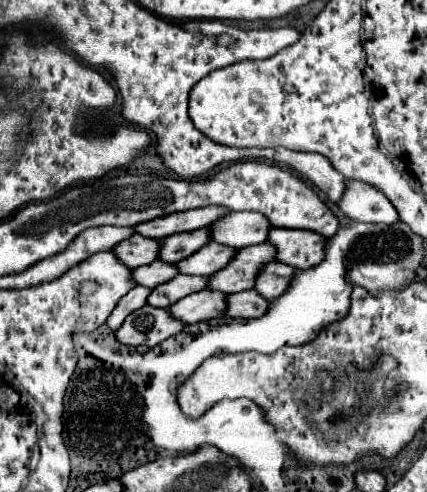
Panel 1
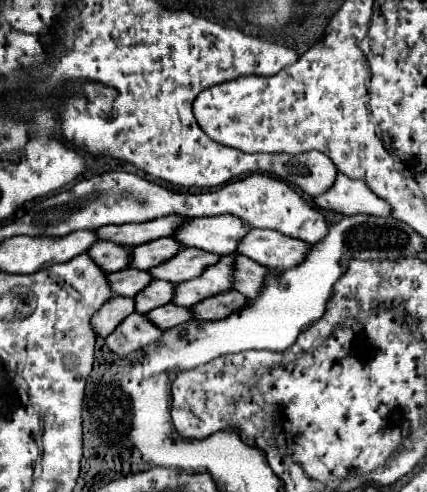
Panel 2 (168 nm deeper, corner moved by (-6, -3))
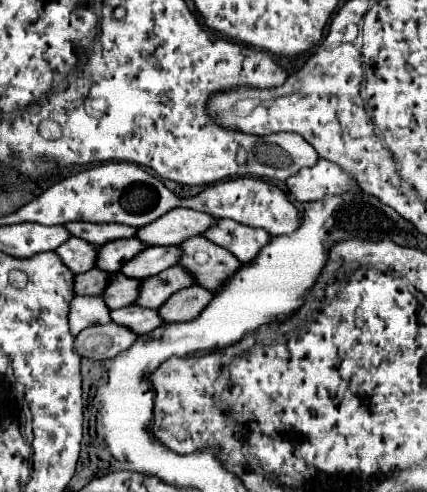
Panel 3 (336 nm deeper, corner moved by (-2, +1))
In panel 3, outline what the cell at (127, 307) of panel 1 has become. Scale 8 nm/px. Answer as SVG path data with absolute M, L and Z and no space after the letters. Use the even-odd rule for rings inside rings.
M75 296L71 300L67 318L69 318L69 328L73 336L77 336L87 326L111 322L109 308L105 306L101 296Z

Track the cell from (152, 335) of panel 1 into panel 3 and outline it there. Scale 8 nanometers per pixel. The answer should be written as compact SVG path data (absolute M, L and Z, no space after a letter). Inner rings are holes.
M109 322L103 326L91 326L79 332L75 338L75 352L79 352L81 358L107 360L127 350L135 340L137 340L137 334L133 334L129 328Z

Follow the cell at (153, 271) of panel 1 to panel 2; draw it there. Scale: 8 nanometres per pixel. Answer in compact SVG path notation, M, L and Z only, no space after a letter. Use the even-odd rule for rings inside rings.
M131 266L123 272L113 272L107 278L111 290L119 296L137 296L151 282L151 274L147 270L137 270Z

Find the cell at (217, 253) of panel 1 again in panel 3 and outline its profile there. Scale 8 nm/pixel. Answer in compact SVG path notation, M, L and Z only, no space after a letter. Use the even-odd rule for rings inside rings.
M147 246L137 256L127 260L127 264L123 264L121 272L129 278L143 280L147 276L155 276L155 274L163 272L165 268L175 266L179 262L179 254L181 252L177 246L171 246L171 248Z

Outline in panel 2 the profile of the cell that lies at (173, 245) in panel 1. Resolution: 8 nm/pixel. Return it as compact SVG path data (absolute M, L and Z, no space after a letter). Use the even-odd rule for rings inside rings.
M159 238L141 246L135 246L131 252L131 266L139 270L151 270L155 264L163 264L181 250L181 244L175 238Z

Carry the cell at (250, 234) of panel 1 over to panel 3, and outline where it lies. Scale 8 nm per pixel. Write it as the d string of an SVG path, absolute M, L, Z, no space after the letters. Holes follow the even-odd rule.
M175 208L175 212L167 212L167 216L161 216L155 224L137 228L135 238L147 246L175 246L191 236L203 234L213 224L213 216L189 208Z

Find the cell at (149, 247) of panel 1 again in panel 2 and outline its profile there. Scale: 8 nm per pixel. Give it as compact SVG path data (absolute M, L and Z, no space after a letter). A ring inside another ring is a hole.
M99 240L87 252L105 272L119 272L131 264L131 248L123 244L111 244L107 240Z

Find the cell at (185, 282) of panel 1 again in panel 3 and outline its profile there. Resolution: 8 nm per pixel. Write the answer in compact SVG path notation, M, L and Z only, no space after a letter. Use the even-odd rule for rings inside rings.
M121 272L111 274L111 284L107 284L107 292L103 292L103 300L111 310L131 306L139 292L139 280L131 280Z

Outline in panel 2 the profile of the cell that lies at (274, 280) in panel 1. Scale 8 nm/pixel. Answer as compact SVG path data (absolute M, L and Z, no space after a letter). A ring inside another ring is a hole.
M239 256L235 260L235 290L245 294L247 298L255 298L259 296L259 288L263 288L267 274L269 268L249 260L247 256Z

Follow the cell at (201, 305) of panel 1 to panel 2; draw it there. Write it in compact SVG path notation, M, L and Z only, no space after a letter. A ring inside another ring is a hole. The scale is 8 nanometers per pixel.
M167 304L161 308L155 308L153 312L147 314L161 330L169 330L173 326L179 326L183 322L193 320L193 310L191 308L179 308L177 304Z

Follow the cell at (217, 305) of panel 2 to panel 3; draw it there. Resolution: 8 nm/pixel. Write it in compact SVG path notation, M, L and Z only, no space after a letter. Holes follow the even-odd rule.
M197 284L191 288L183 288L175 292L163 308L159 308L159 316L163 316L163 322L185 322L199 316L199 312L209 304L213 294L205 288L199 288Z

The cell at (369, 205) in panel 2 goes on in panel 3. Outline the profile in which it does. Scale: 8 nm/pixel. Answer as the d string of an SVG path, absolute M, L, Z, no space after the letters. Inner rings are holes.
M319 160L311 168L301 168L295 176L289 176L285 184L297 202L315 202L327 192L343 194L357 188L355 180L347 172L341 172L339 166L327 160Z

